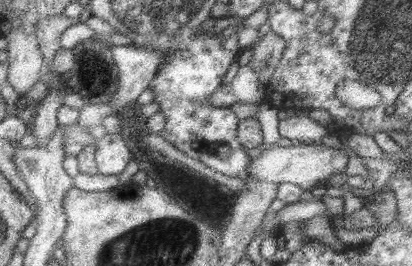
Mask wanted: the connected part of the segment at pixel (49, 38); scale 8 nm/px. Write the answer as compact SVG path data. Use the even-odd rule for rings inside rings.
M45 16L39 21L39 43L41 51L44 52L45 69L44 74L57 74L51 70L51 62L55 60L55 54L61 49L61 35L79 23L78 17L61 16Z

